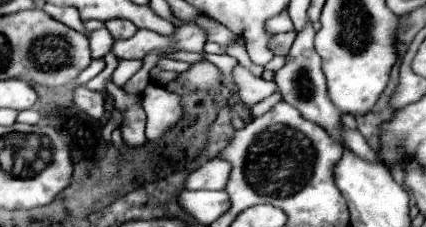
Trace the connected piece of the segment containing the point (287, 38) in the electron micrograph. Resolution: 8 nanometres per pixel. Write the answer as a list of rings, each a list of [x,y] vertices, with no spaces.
[[[291,31],[291,33],[281,33],[281,35],[275,35],[275,37],[271,39],[269,47],[271,47],[271,51],[273,51],[275,55],[287,55],[293,39],[295,39],[295,31]]]

